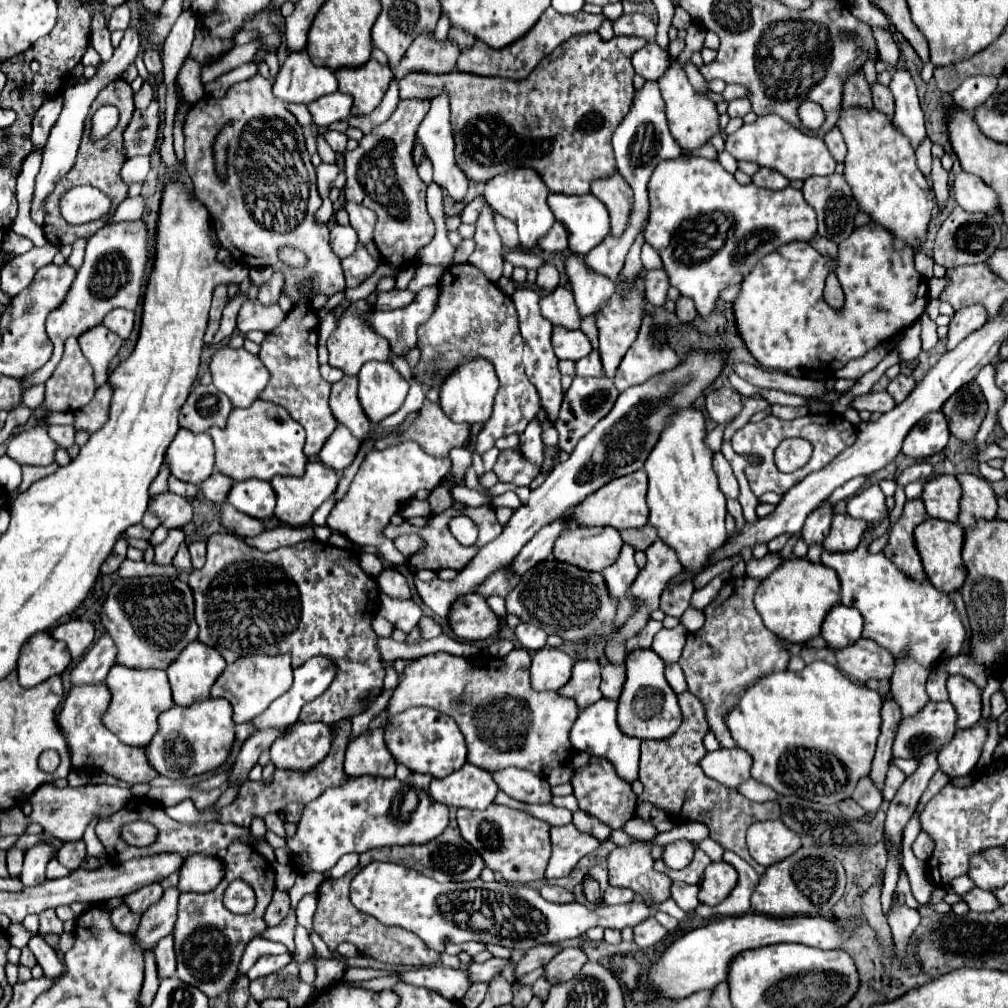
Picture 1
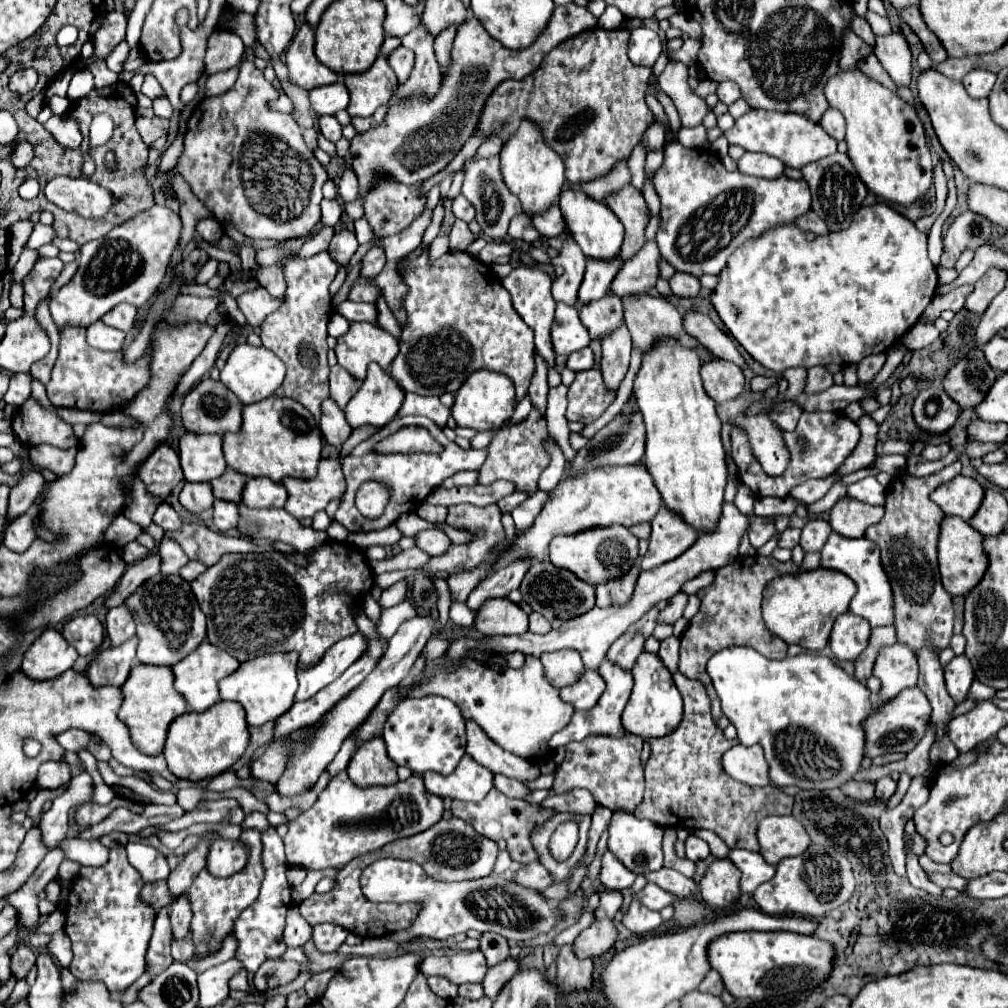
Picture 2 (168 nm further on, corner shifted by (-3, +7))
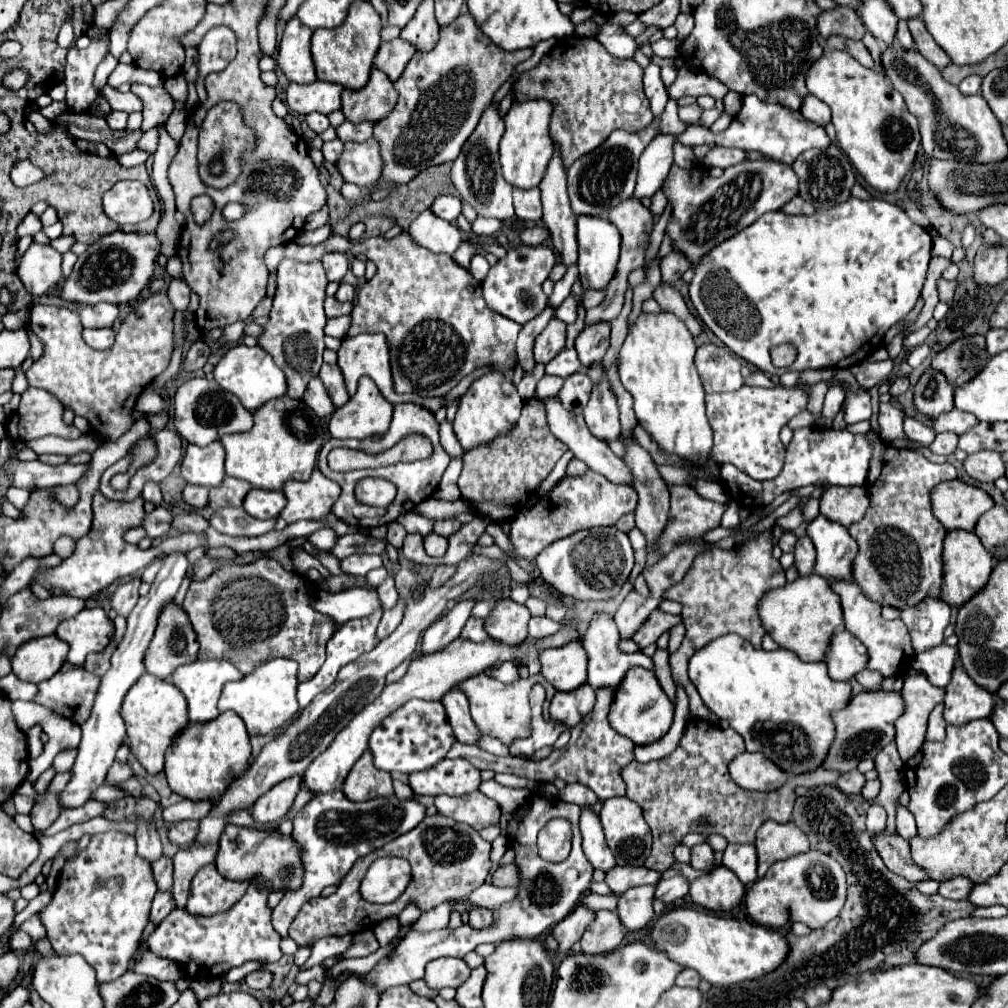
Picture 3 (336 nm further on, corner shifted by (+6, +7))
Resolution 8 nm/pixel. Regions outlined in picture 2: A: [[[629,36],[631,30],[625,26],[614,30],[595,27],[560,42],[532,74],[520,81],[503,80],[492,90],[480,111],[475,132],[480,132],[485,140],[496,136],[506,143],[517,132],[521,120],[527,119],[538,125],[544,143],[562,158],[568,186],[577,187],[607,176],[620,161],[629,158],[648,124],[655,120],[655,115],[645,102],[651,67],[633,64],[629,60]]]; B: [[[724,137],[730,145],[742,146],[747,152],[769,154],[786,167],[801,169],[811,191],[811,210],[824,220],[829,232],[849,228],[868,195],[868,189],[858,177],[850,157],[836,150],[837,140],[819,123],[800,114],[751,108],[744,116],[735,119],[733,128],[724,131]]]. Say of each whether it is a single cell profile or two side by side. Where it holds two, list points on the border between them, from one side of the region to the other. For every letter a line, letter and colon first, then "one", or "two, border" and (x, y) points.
A: one
B: two, border (837, 151), (812, 161), (801, 169)

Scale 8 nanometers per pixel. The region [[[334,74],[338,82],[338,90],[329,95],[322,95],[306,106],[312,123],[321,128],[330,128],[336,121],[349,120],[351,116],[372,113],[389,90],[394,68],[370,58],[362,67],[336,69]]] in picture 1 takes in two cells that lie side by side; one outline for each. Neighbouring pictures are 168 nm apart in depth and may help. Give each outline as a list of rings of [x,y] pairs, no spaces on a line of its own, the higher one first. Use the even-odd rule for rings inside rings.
[[[370,58],[362,67],[336,69],[334,74],[338,91],[353,97],[352,116],[368,115],[379,106],[389,90],[394,68]]]
[[[329,93],[310,101],[306,106],[312,123],[321,128],[330,128],[336,121],[349,120],[352,116],[353,97],[346,93]]]

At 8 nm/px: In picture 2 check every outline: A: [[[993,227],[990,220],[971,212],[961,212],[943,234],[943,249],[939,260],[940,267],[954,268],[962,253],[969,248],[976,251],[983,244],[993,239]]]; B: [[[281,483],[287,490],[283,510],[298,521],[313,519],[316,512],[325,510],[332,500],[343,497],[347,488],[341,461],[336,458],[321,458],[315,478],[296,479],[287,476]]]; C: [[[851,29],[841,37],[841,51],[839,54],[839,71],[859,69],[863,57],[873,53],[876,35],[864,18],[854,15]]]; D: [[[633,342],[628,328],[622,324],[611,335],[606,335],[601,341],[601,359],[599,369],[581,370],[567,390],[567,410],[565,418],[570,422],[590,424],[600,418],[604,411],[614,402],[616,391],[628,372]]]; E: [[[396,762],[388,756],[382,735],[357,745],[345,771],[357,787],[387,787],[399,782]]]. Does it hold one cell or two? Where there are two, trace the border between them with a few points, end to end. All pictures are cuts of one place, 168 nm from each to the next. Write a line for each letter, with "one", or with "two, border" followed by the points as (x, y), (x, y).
A: one
B: one
C: two, border (851, 28), (862, 38), (873, 48)
D: two, border (599, 368), (604, 384), (609, 389), (615, 391)
E: one

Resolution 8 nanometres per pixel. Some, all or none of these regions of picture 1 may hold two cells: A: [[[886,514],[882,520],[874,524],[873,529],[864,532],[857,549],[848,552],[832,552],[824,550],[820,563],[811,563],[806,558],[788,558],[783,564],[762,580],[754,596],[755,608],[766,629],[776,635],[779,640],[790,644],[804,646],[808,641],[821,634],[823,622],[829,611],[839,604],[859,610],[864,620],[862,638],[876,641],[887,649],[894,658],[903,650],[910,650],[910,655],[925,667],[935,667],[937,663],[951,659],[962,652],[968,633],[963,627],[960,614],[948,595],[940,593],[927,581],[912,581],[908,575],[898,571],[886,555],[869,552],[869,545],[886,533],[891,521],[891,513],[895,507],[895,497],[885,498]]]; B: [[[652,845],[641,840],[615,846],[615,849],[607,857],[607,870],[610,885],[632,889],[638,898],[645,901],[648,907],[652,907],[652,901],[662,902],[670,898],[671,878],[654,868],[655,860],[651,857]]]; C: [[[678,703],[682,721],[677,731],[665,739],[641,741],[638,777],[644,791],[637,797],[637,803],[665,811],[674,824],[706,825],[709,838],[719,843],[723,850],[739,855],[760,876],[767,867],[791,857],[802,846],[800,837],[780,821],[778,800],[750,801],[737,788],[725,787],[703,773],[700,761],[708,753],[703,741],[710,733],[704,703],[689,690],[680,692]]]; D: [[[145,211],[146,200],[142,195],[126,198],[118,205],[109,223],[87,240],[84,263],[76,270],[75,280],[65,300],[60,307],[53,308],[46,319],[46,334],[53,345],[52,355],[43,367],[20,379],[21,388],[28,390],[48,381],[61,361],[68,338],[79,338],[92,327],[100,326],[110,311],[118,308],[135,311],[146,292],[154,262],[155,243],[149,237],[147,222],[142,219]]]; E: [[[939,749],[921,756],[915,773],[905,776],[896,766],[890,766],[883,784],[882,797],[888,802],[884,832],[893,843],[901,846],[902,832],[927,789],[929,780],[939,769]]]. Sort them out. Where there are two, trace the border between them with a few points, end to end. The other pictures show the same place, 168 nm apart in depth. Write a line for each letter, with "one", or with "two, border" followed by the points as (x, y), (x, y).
A: two, border (820, 563), (822, 562), (829, 566), (836, 573), (840, 582), (841, 603)
B: one
C: two, border (779, 819), (754, 822), (745, 833), (748, 853), (765, 868)
D: two, border (141, 218), (118, 220), (109, 223)
E: two, border (906, 776), (897, 789), (890, 802)

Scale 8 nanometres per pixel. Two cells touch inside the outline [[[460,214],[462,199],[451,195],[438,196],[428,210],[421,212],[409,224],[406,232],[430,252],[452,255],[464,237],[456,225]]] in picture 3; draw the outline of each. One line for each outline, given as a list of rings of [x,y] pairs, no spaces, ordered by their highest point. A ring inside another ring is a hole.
[[[451,195],[438,196],[428,209],[438,218],[456,223],[457,217],[462,214],[462,199]]]
[[[429,209],[421,212],[406,232],[413,241],[430,252],[449,255],[459,248],[464,237],[456,223],[438,218]]]

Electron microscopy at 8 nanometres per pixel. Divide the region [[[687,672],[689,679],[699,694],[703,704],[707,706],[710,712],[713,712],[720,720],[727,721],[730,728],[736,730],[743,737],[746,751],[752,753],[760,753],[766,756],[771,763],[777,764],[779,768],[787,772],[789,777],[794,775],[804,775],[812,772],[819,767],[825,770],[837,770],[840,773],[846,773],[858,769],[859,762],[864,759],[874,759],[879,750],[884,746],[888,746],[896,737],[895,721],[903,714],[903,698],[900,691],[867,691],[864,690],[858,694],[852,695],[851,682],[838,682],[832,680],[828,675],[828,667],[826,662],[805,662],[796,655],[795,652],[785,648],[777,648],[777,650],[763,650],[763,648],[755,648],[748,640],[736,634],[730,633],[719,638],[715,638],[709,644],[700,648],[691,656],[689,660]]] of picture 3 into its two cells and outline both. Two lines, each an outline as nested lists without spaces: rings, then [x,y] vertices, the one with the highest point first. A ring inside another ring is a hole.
[[[733,633],[697,650],[687,672],[703,704],[743,737],[746,751],[766,756],[789,777],[822,767],[835,738],[832,713],[852,697],[851,682],[832,680],[826,662],[805,662],[780,647],[770,651],[755,648]]]
[[[867,691],[852,695],[840,711],[832,713],[835,738],[827,751],[822,768],[846,773],[858,769],[859,762],[874,759],[879,750],[888,746],[896,737],[895,721],[903,714],[903,698],[900,691]]]

